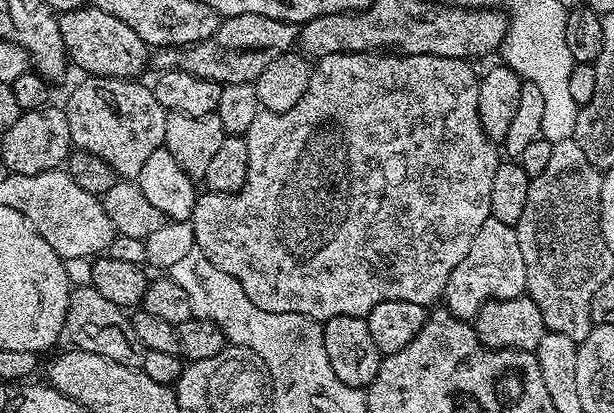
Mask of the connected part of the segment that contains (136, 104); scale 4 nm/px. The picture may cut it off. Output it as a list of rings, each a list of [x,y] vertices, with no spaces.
[[[83,77],[65,102],[69,137],[80,151],[101,157],[123,181],[138,180],[141,168],[155,150],[165,144],[168,112],[154,90],[135,79]]]

